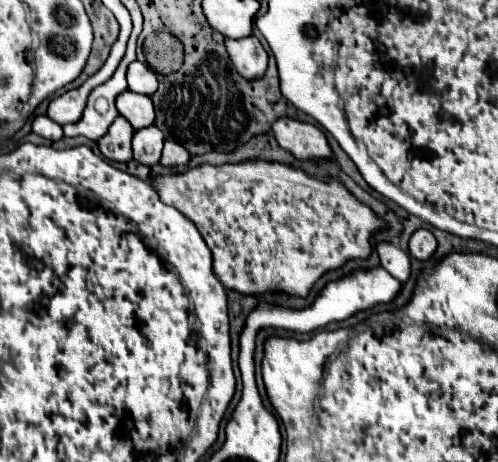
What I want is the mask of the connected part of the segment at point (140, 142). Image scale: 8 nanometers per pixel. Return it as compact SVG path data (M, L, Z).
M156 126L136 130L134 140L132 140L134 160L138 160L142 164L156 164L160 160L162 142L164 142L164 136Z

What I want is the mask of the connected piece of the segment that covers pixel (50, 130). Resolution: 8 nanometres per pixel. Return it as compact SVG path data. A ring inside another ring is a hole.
M36 116L32 122L32 130L46 140L60 140L64 136L62 126L56 124L54 120L50 120L48 116Z

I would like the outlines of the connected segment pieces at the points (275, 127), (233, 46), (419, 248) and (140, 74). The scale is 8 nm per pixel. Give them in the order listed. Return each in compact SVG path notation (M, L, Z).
M278 118L272 124L272 134L282 148L286 148L298 160L310 158L334 158L326 136L310 122L298 122L292 118Z
M256 36L226 40L226 48L236 70L242 76L246 76L248 80L254 80L260 74L264 74L266 64L268 64L268 54Z
M416 230L410 238L410 256L414 256L416 260L430 260L430 256L436 250L436 238L430 230Z
M132 62L128 66L128 88L138 94L152 96L158 90L158 78L156 72L150 70L144 62Z

